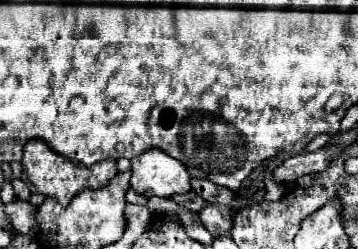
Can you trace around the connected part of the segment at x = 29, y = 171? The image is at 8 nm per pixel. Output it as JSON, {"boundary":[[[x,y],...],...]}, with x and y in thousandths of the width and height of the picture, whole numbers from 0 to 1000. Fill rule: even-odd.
{"boundary":[[[89,558],[67,582],[61,671],[67,671],[61,727],[84,751],[89,775],[117,775],[123,791],[145,791],[179,831],[201,807],[201,791],[218,767],[229,767],[229,759],[279,759],[330,695],[318,639],[296,639],[285,655],[240,671],[240,663],[223,663],[223,655],[201,655],[196,639],[151,614],[128,574],[117,574],[117,558]]]}

